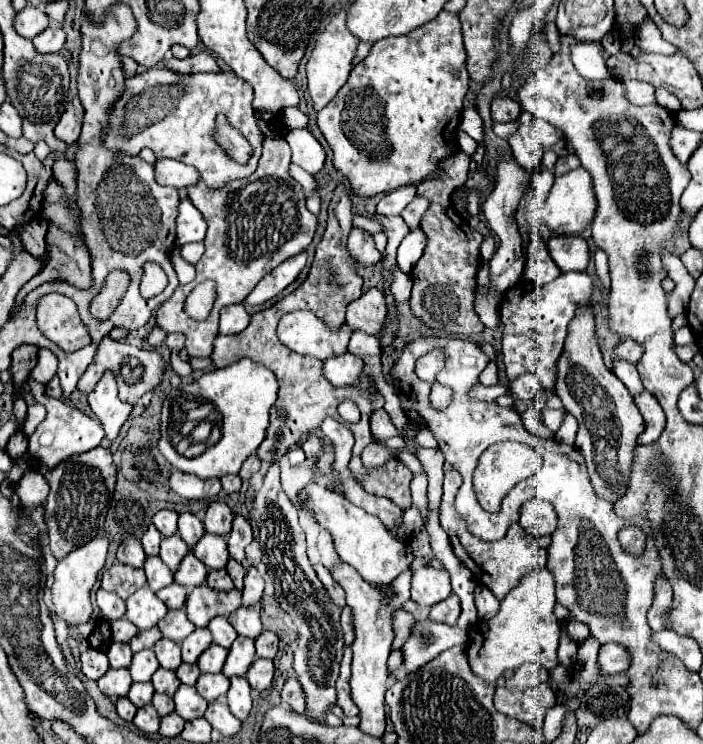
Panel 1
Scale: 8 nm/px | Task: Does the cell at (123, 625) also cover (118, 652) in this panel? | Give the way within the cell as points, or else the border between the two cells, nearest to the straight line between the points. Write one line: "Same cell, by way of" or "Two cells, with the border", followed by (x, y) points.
Two cells, with the border (112, 641), (128, 643)

